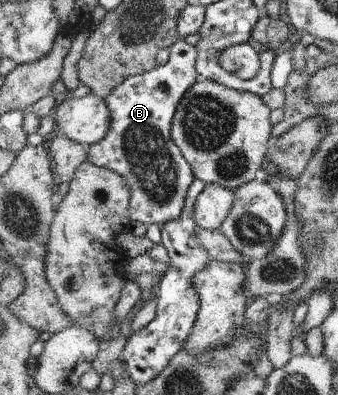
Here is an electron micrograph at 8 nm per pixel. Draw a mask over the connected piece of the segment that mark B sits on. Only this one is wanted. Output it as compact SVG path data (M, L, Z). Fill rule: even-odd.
M178 39L170 49L168 62L143 74L136 74L114 87L104 100L110 110L110 130L102 141L86 148L87 159L96 167L110 168L130 183L130 219L163 225L182 214L186 191L196 176L174 143L171 125L184 93L200 80L197 48Z

